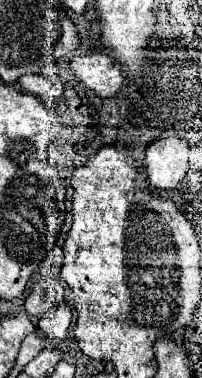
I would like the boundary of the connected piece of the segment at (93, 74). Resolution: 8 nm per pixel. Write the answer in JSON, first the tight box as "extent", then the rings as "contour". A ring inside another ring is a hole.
{"extent":[70,53,124,97],"contour":[[[104,53],[80,55],[70,61],[76,79],[100,97],[112,97],[124,83],[124,75],[116,59]]]}

